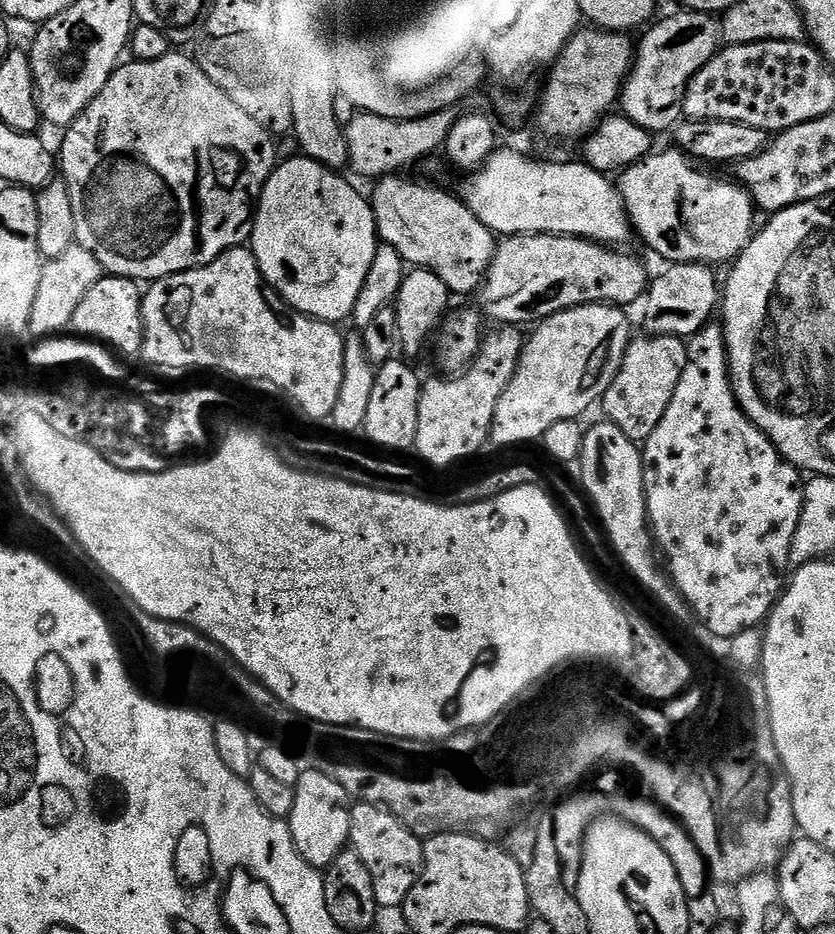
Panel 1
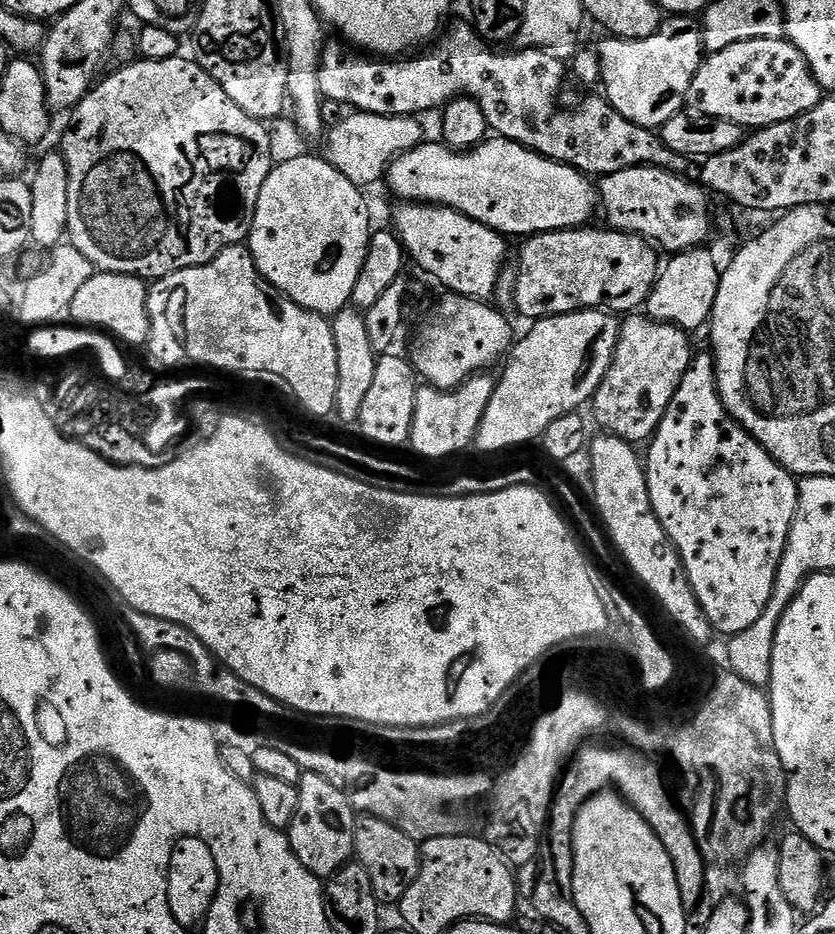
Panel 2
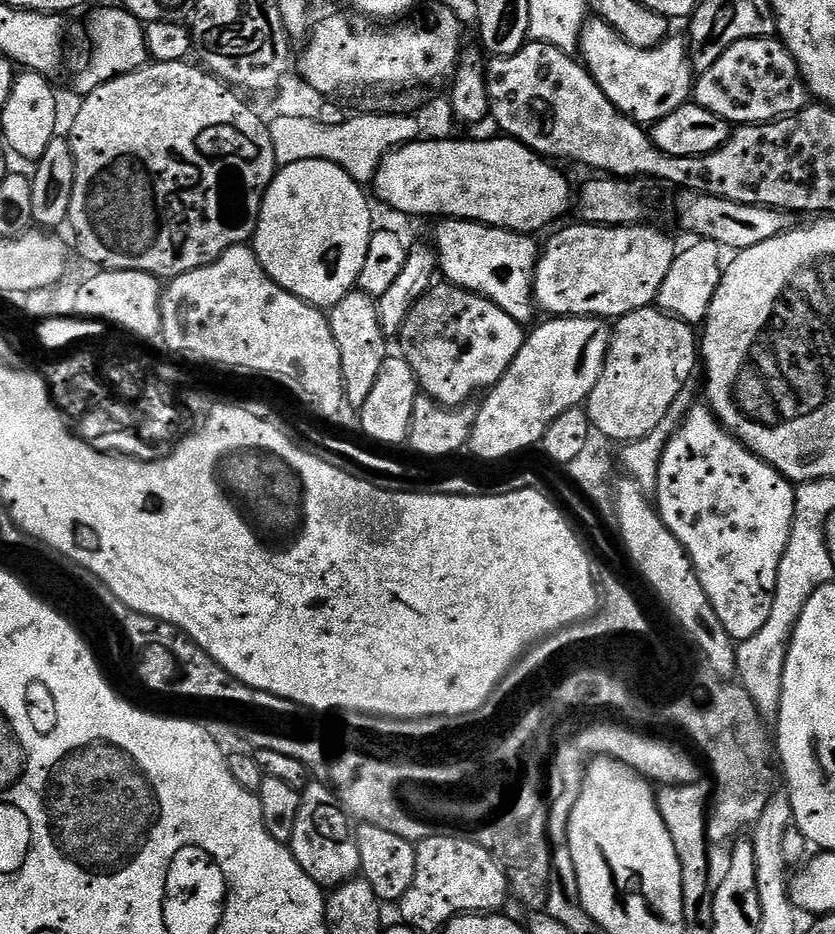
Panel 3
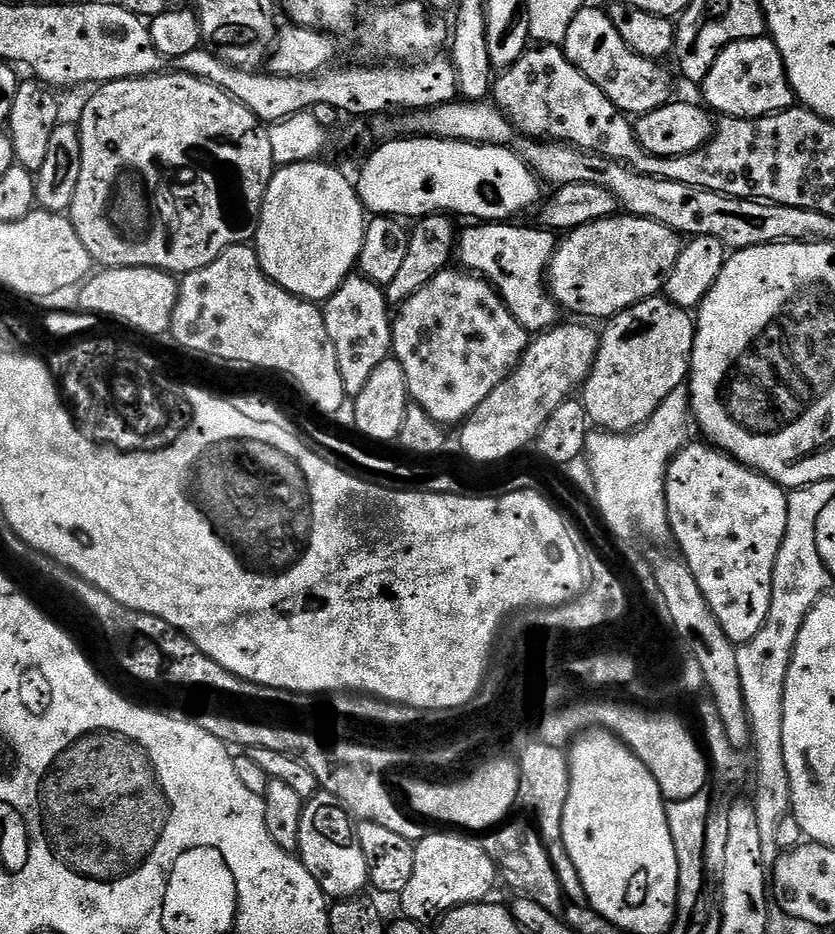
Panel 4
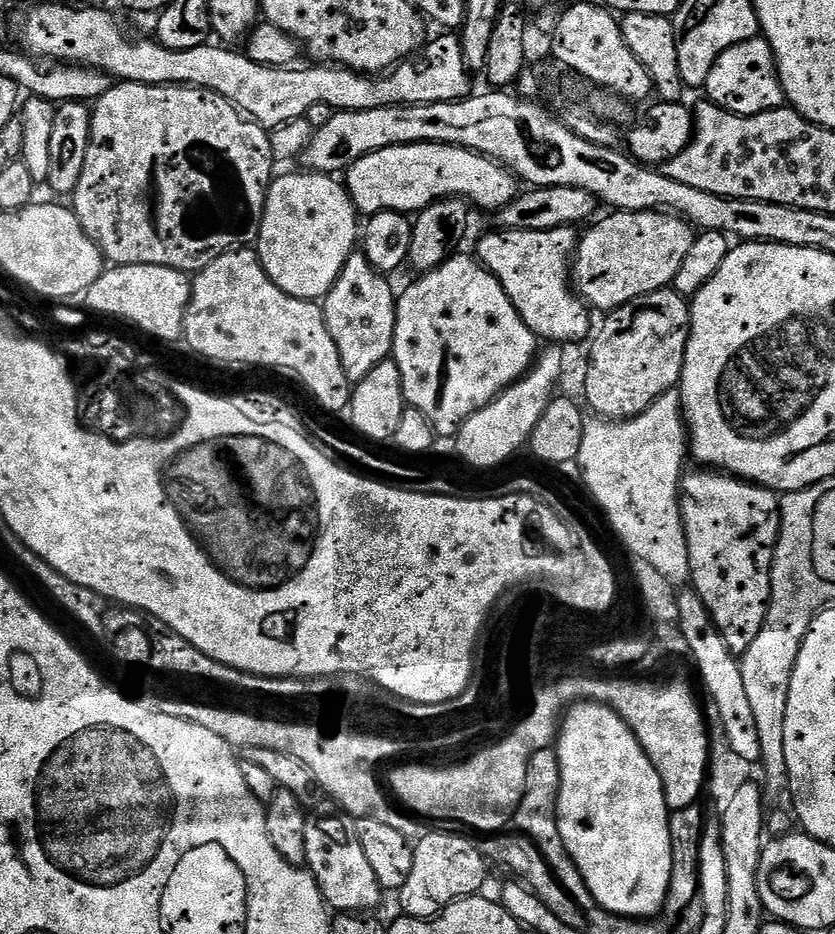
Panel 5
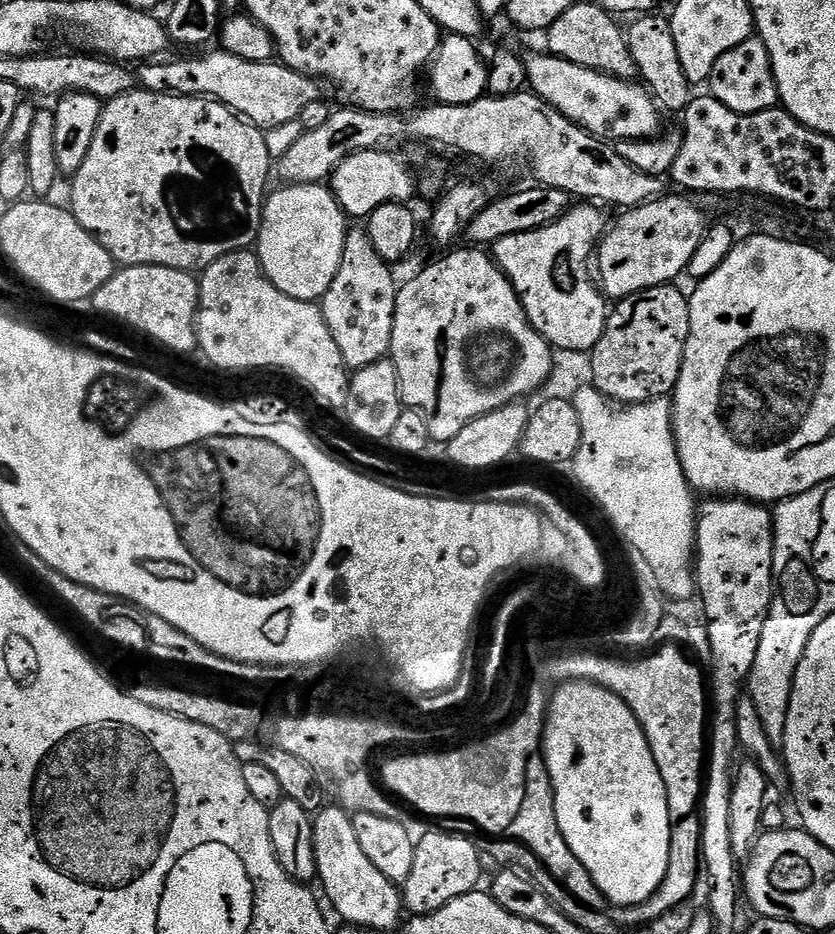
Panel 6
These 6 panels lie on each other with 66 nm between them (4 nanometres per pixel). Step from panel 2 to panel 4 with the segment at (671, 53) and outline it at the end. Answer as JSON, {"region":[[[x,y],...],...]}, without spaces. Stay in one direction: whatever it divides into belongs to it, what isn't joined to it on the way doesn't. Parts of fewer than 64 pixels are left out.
{"region":[[[585,6],[578,10],[573,21],[570,22],[562,47],[569,62],[576,68],[580,68],[582,74],[586,78],[590,78],[590,82],[594,82],[594,86],[598,86],[598,90],[602,90],[602,94],[606,94],[606,98],[610,98],[610,102],[614,102],[617,110],[629,117],[645,116],[650,110],[658,110],[673,99],[672,76],[663,68],[665,65],[645,56],[639,56],[637,52],[630,50],[630,46],[626,46],[626,42],[622,42],[614,22],[608,17],[608,13],[603,7],[600,9]]]}

